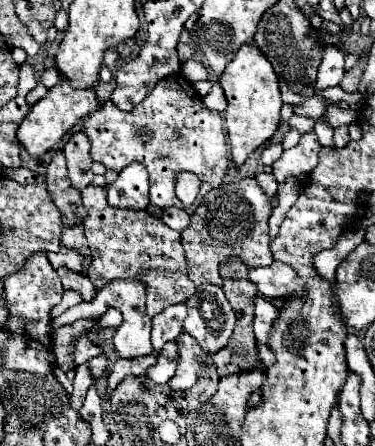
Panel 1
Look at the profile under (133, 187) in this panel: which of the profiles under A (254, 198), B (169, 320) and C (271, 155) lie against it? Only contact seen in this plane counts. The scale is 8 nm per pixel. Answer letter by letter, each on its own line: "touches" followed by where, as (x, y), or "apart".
A: apart
B: apart
C: apart

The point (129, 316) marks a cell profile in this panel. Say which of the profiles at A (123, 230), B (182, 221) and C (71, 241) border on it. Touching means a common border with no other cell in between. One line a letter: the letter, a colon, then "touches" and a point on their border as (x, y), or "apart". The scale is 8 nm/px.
A: touches (143, 284)
B: apart
C: apart

